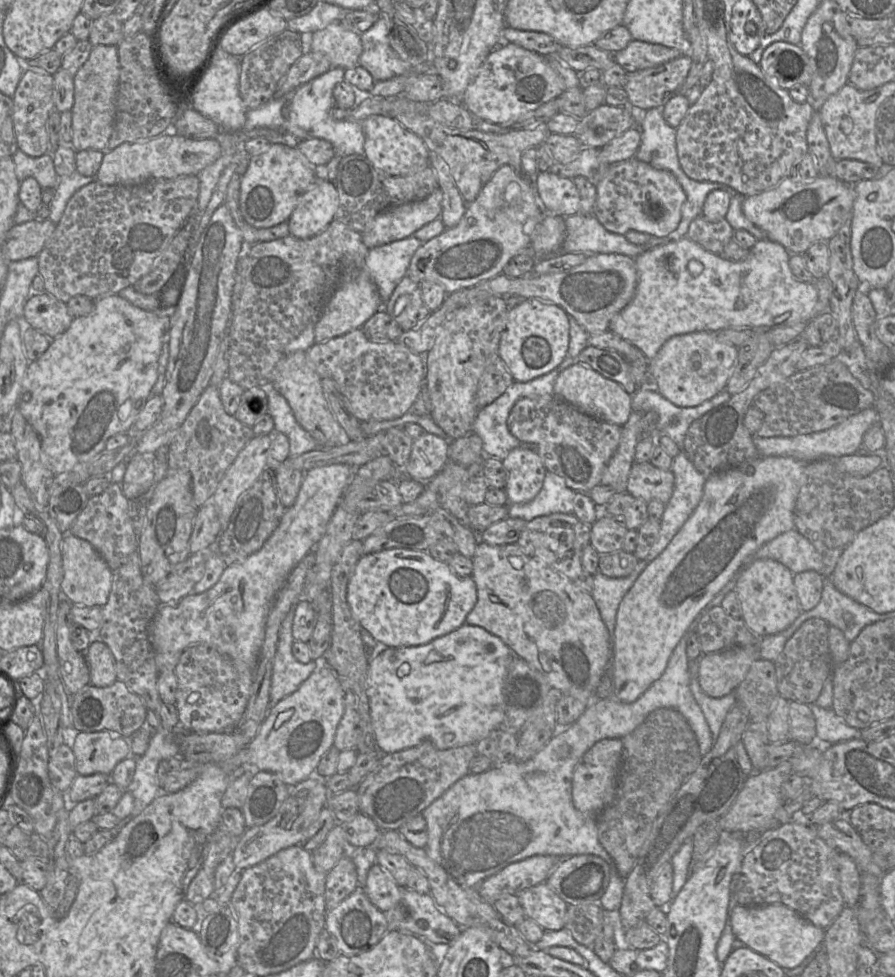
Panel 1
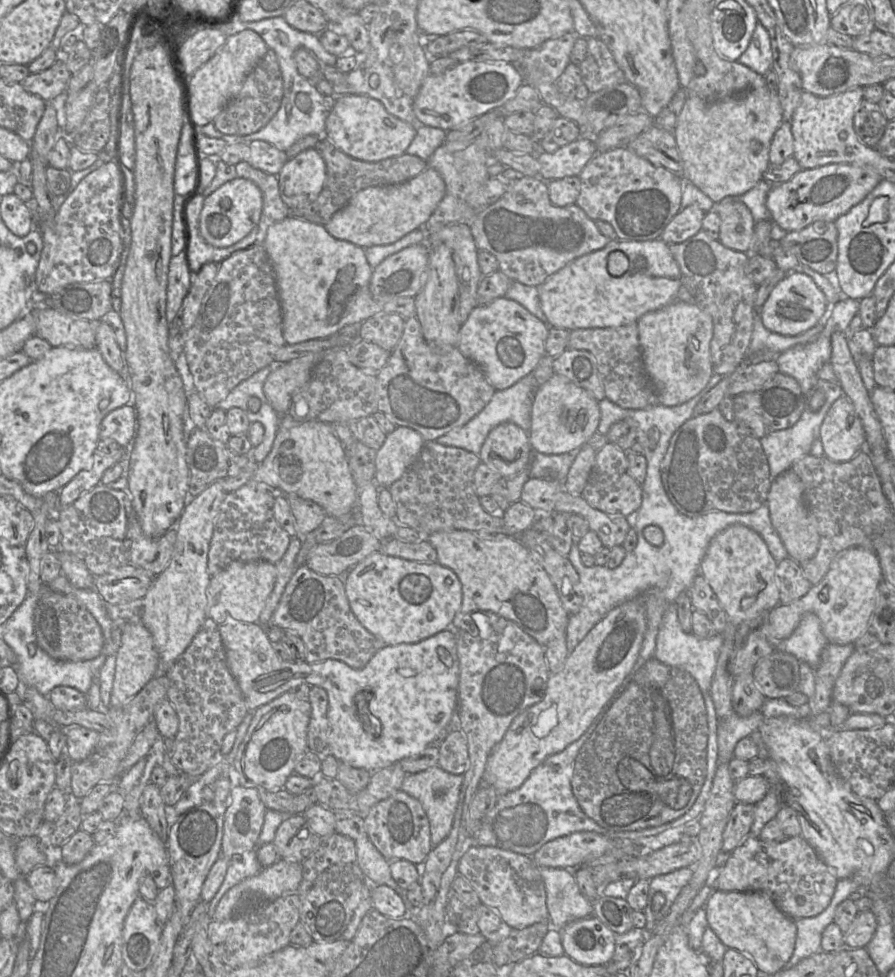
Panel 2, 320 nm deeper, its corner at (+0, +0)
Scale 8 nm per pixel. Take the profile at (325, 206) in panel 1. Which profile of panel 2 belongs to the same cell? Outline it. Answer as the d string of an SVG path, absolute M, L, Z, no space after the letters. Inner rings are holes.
M309 148L288 159L276 176L283 202L295 209L316 200L326 179L326 165L319 151Z

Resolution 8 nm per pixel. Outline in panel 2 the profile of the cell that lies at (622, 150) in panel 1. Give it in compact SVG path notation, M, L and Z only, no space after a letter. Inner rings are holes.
M578 138L552 153L538 154L539 177L551 181L566 176L579 176L585 165L598 153L593 139Z

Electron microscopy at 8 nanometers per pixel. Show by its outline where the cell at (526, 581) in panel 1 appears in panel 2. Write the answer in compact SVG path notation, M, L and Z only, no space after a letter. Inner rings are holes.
M467 530L438 531L426 539L437 552L437 563L453 570L462 585L462 604L450 628L460 628L465 617L477 611L489 611L515 622L525 633L545 647L560 633L565 633L570 615L564 609L555 586L544 568L516 538L495 534L493 539L477 537Z

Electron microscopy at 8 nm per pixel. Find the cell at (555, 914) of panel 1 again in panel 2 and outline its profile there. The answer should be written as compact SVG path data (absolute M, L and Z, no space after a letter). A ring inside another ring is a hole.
M471 845L458 863L458 874L470 883L481 904L496 911L512 929L549 921L544 880L532 857L497 847Z

